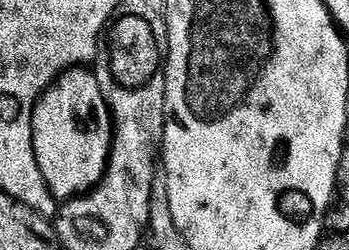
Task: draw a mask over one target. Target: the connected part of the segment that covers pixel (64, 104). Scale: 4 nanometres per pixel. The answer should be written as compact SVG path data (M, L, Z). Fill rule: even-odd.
M80 66L63 73L35 103L33 150L52 196L60 202L96 188L107 173L113 121L94 71Z

